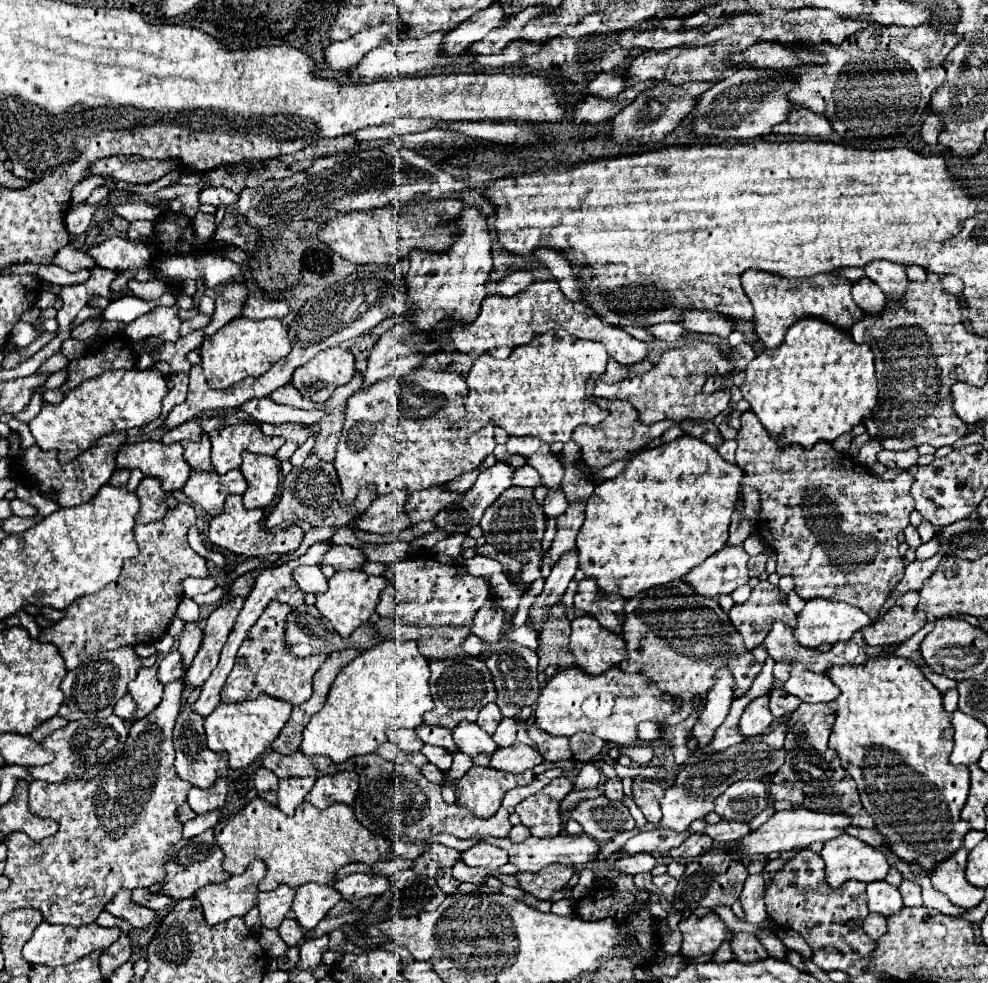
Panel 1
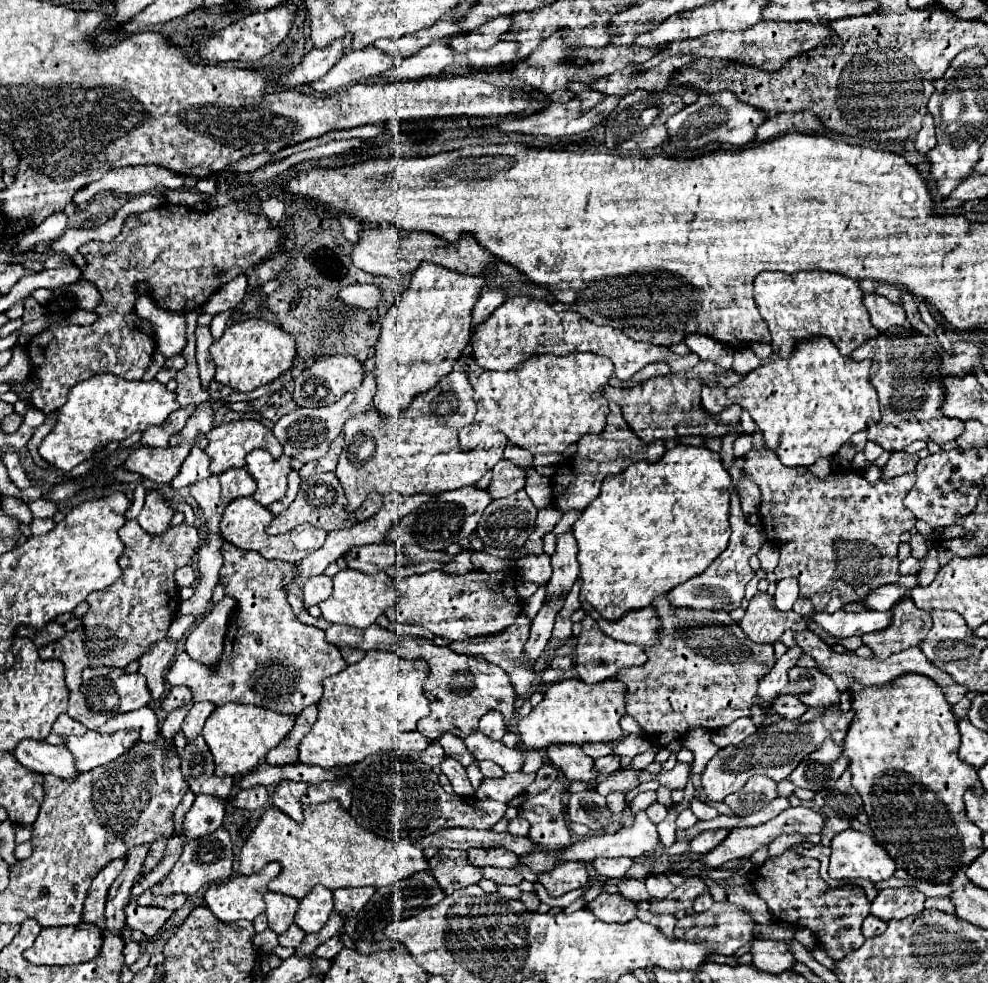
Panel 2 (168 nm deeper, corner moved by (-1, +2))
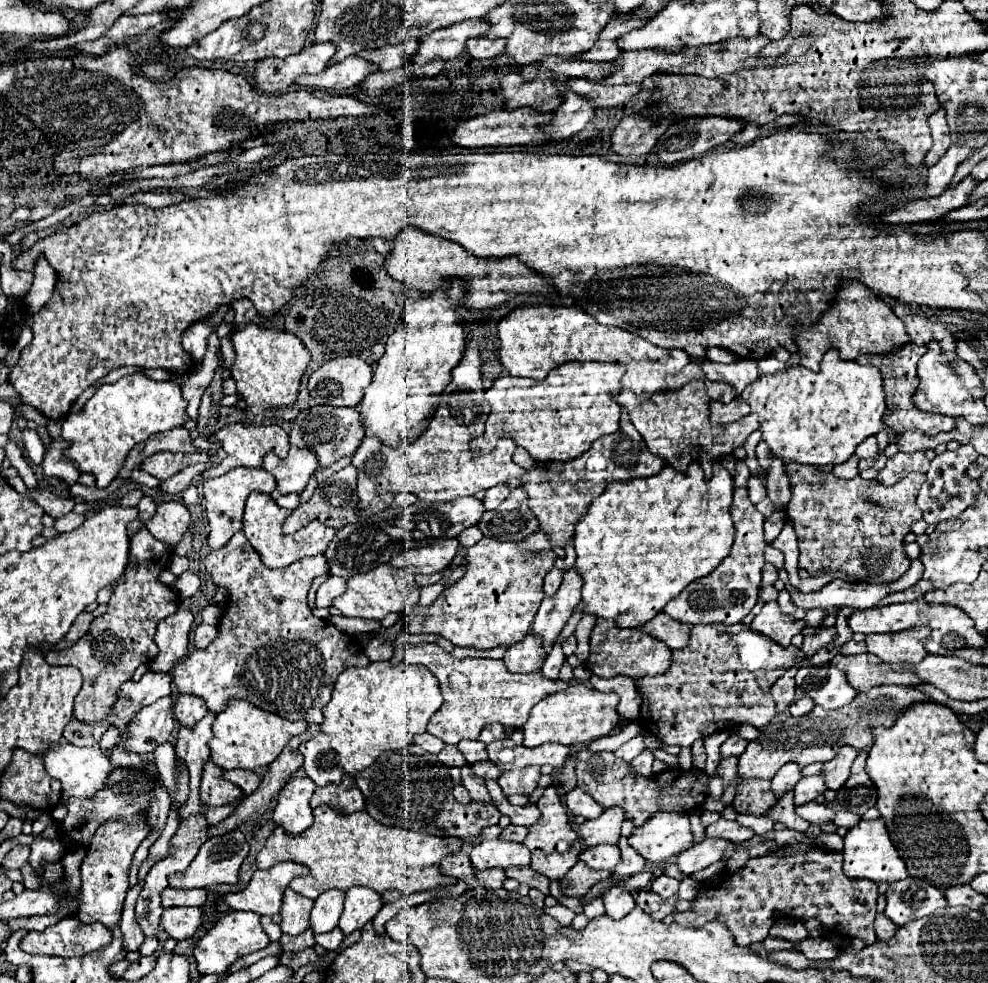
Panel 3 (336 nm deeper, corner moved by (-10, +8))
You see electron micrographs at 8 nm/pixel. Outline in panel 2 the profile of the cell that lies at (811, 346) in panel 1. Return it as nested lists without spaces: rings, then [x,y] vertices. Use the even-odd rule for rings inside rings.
[[[810,337],[798,341],[788,359],[768,361],[766,365],[760,365],[758,369],[744,375],[738,385],[726,391],[726,397],[720,389],[710,389],[708,395],[708,387],[702,387],[702,407],[712,415],[720,413],[726,403],[738,403],[746,407],[752,419],[758,423],[766,447],[772,449],[784,465],[810,467],[818,457],[834,455],[856,431],[866,429],[870,419],[880,419],[876,389],[870,383],[870,367],[872,361],[858,363],[852,357],[842,357],[838,347],[828,337]]]

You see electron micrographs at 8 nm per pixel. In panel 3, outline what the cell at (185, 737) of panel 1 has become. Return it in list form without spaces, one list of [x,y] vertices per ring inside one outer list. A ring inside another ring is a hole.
[[[211,759],[205,763],[201,779],[201,803],[207,807],[229,805],[243,797],[243,791],[223,779],[223,769],[217,767]]]

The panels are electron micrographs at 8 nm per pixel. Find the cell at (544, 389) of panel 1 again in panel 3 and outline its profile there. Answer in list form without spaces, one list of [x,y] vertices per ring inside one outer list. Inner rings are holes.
[[[569,361],[551,371],[543,381],[503,375],[485,391],[491,407],[487,433],[509,437],[535,461],[571,461],[591,449],[591,443],[619,429],[621,409],[615,395],[621,389],[625,367],[617,363]]]

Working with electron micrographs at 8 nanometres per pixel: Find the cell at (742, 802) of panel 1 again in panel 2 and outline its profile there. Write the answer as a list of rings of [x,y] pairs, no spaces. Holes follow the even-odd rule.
[[[754,775],[740,791],[730,793],[724,803],[736,815],[750,815],[768,805],[772,799],[776,799],[776,783],[764,775]]]

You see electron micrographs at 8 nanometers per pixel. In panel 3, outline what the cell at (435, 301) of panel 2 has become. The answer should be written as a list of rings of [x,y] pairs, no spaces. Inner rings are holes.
[[[453,279],[451,289],[437,289],[429,297],[423,297],[405,307],[403,321],[397,325],[395,333],[391,333],[385,353],[375,365],[373,381],[365,387],[363,401],[359,403],[361,425],[367,437],[379,437],[379,441],[389,447],[403,447],[405,443],[419,439],[419,435],[427,429],[427,421],[435,415],[435,407],[439,405],[439,395],[451,383],[451,371],[459,365],[465,353],[465,327],[459,323],[459,319],[455,319],[455,309],[463,297],[463,283]]]

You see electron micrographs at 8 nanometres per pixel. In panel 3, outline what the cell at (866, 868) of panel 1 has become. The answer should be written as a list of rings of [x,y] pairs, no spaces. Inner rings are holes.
[[[861,819],[849,833],[845,835],[845,847],[843,847],[843,873],[851,879],[869,879],[873,883],[895,883],[907,877],[905,863],[899,857],[895,845],[889,839],[887,827],[881,819],[877,821],[865,821]]]

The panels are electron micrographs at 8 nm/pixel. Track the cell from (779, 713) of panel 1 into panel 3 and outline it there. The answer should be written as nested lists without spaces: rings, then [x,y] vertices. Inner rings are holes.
[[[805,695],[805,697],[797,699],[797,701],[789,707],[789,711],[791,711],[793,717],[801,717],[801,715],[807,715],[813,707],[815,707],[815,703],[813,703],[811,699],[807,699],[807,695]]]

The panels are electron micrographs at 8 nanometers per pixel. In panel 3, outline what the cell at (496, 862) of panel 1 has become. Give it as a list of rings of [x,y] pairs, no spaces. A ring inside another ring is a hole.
[[[503,839],[481,841],[471,849],[471,863],[475,869],[507,869],[525,867],[531,861],[531,851],[523,843],[511,843]]]

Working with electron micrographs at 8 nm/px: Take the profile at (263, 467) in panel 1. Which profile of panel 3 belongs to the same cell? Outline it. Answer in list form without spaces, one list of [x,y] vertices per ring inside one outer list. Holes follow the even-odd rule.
[[[291,447],[285,459],[279,459],[275,453],[267,453],[263,459],[263,469],[275,475],[277,491],[287,495],[301,493],[305,489],[309,477],[319,469],[319,461],[309,449]]]

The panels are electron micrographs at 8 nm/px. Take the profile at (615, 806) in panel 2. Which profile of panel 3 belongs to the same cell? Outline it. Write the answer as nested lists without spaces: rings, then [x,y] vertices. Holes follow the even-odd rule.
[[[609,807],[599,815],[599,819],[587,819],[583,825],[579,825],[579,837],[587,847],[595,847],[601,843],[617,845],[621,835],[621,823],[623,823],[623,809],[621,807]]]

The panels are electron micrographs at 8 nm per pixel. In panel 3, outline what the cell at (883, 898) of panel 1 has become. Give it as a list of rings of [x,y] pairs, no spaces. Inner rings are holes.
[[[913,877],[889,885],[885,897],[887,897],[885,915],[893,923],[897,923],[897,927],[931,915],[935,909],[947,907],[947,901],[943,899],[943,893],[937,887],[931,887],[921,879]]]

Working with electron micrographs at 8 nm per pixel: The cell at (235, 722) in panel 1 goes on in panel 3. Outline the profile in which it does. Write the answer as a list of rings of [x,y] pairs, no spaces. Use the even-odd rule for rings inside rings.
[[[231,699],[227,709],[217,715],[213,723],[213,739],[209,743],[211,761],[221,769],[247,769],[253,771],[257,767],[271,765],[291,737],[307,731],[305,721],[287,721],[275,713],[267,713],[257,709],[255,705],[239,699]]]

